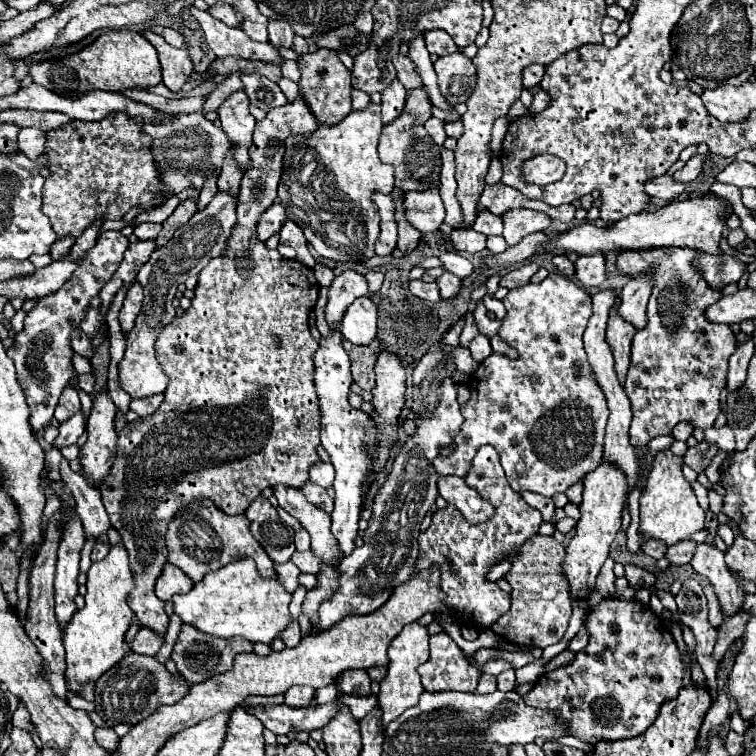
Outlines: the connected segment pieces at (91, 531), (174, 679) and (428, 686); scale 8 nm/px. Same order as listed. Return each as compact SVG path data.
M61 461L59 467L61 467L63 481L67 483L67 487L73 493L76 513L83 523L83 529L85 529L85 539L103 535L111 525L109 525L109 517L105 513L105 507L101 503L101 493L90 487L79 473L71 471L67 461Z
M129 653L113 669L105 671L95 683L95 711L99 717L113 727L115 723L137 723L143 721L157 705L173 705L189 691L189 681L181 673L171 675L163 663L153 657Z
M447 633L431 635L431 657L419 665L425 691L475 691L479 671L467 661L463 651Z

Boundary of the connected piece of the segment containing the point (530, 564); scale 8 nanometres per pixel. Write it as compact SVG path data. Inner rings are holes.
M537 533L523 543L521 555L513 561L511 571L505 575L505 579L513 587L511 609L501 615L491 627L501 641L527 649L545 649L547 645L555 645L565 637L573 599L569 591L569 581L563 575L563 557L565 547L553 537Z

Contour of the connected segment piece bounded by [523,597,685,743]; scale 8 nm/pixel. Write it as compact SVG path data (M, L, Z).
M619 597L601 599L597 605L589 607L585 615L585 629L589 631L589 643L585 649L575 653L575 659L561 669L543 673L535 687L523 695L523 701L537 709L557 709L565 721L569 721L569 729L573 729L573 737L593 743L601 737L605 739L629 739L643 733L659 713L659 707L665 699L677 697L677 691L683 687L683 659L677 649L677 643L669 629L661 627L661 619L651 611L651 607L641 601L625 601Z

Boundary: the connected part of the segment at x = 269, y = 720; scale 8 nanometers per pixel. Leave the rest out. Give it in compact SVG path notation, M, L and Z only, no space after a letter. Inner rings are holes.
M285 703L281 705L267 705L267 707L247 707L249 713L253 713L261 723L271 729L275 735L279 733L291 733L291 729L297 731L313 731L321 729L335 713L337 705L317 705L317 707L305 707L305 709L293 709Z

